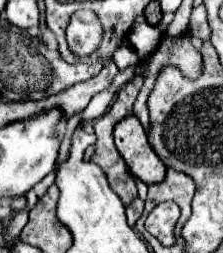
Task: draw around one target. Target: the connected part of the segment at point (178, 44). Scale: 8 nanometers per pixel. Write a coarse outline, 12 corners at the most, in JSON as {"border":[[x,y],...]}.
{"border":[[190,37],[162,39],[146,59],[144,85],[134,115],[148,125],[148,95],[162,67],[178,67],[182,75],[202,73],[202,55]]}

